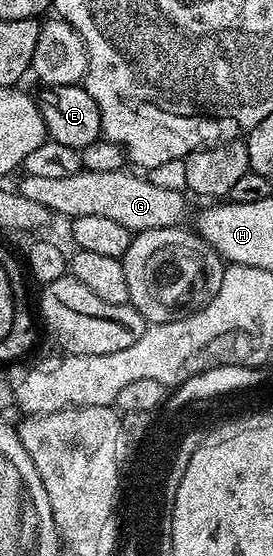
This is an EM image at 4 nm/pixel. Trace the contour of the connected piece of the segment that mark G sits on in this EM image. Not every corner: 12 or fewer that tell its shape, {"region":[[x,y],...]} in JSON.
{"region":[[124,169],[24,174],[52,216],[106,217],[132,233],[180,226],[188,196]]}

